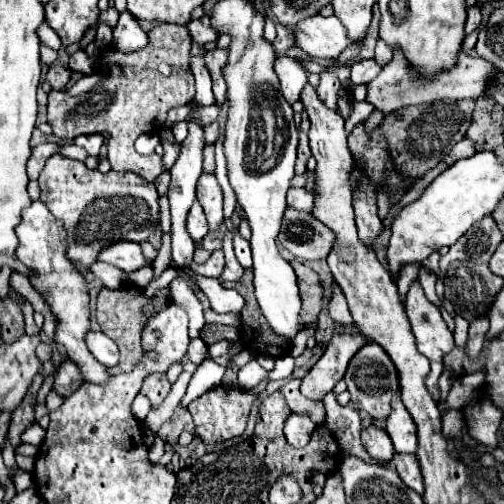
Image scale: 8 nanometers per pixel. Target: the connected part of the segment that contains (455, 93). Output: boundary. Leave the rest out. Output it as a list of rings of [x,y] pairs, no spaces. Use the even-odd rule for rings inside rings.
[[[395,51],[391,63],[387,63],[387,67],[381,69],[381,73],[377,75],[377,79],[373,79],[371,83],[367,83],[367,103],[371,103],[377,111],[381,113],[393,113],[401,107],[407,105],[419,105],[419,103],[431,103],[435,99],[477,99],[479,95],[485,93],[487,83],[491,83],[501,71],[479,57],[469,57],[465,53],[459,55],[457,65],[445,73],[439,73],[435,77],[415,77],[415,73],[411,71],[411,65],[407,61],[403,61],[401,51]]]

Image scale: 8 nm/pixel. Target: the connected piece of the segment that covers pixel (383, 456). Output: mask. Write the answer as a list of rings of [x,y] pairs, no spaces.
[[[369,425],[365,429],[361,429],[361,441],[367,449],[367,453],[373,457],[373,459],[381,459],[381,461],[391,461],[393,457],[393,443],[387,435],[385,429],[379,429],[375,425]]]

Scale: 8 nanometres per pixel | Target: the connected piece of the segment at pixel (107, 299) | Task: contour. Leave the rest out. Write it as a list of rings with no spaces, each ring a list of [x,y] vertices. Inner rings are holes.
[[[125,283],[121,289],[107,289],[107,287],[101,289],[101,293],[97,297],[97,322],[100,330],[117,344],[121,357],[119,363],[109,369],[111,375],[131,371],[135,367],[135,355],[137,355],[137,361],[141,361],[143,356],[141,331],[145,325],[143,307],[149,303],[151,303],[151,299],[145,297],[139,289],[131,287],[129,283]]]

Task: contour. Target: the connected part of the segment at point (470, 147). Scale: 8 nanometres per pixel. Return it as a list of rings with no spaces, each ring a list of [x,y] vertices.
[[[463,139],[463,141],[459,141],[453,149],[451,149],[451,153],[449,153],[449,157],[445,159],[449,165],[453,165],[457,159],[463,159],[463,157],[471,157],[471,155],[475,155],[477,151],[475,151],[475,143],[471,141],[471,139]]]

